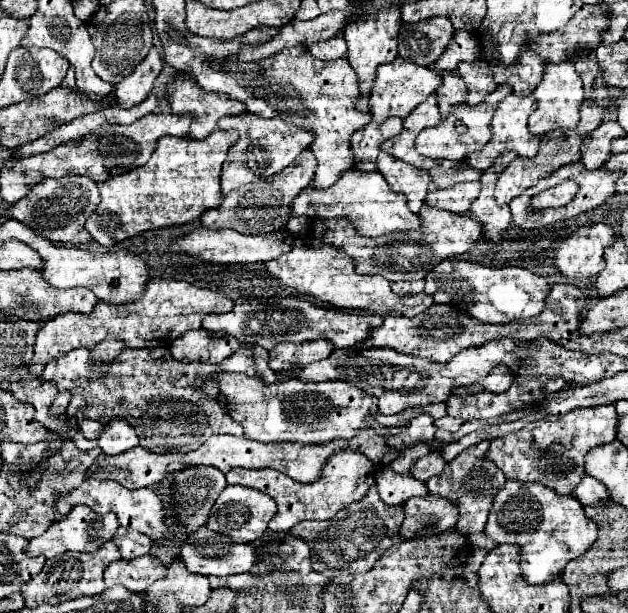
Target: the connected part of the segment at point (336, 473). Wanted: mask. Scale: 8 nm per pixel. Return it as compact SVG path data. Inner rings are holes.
M346 449L346 451L336 451L326 459L322 467L322 475L314 483L298 483L286 477L284 473L274 473L274 469L258 469L258 471L232 469L230 473L226 473L226 479L230 485L252 487L274 497L278 511L274 519L268 523L268 529L288 533L300 521L306 521L306 519L326 521L326 519L332 519L342 507L354 501L360 501L368 493L370 485L374 485L374 473L376 473L376 467L364 453Z

